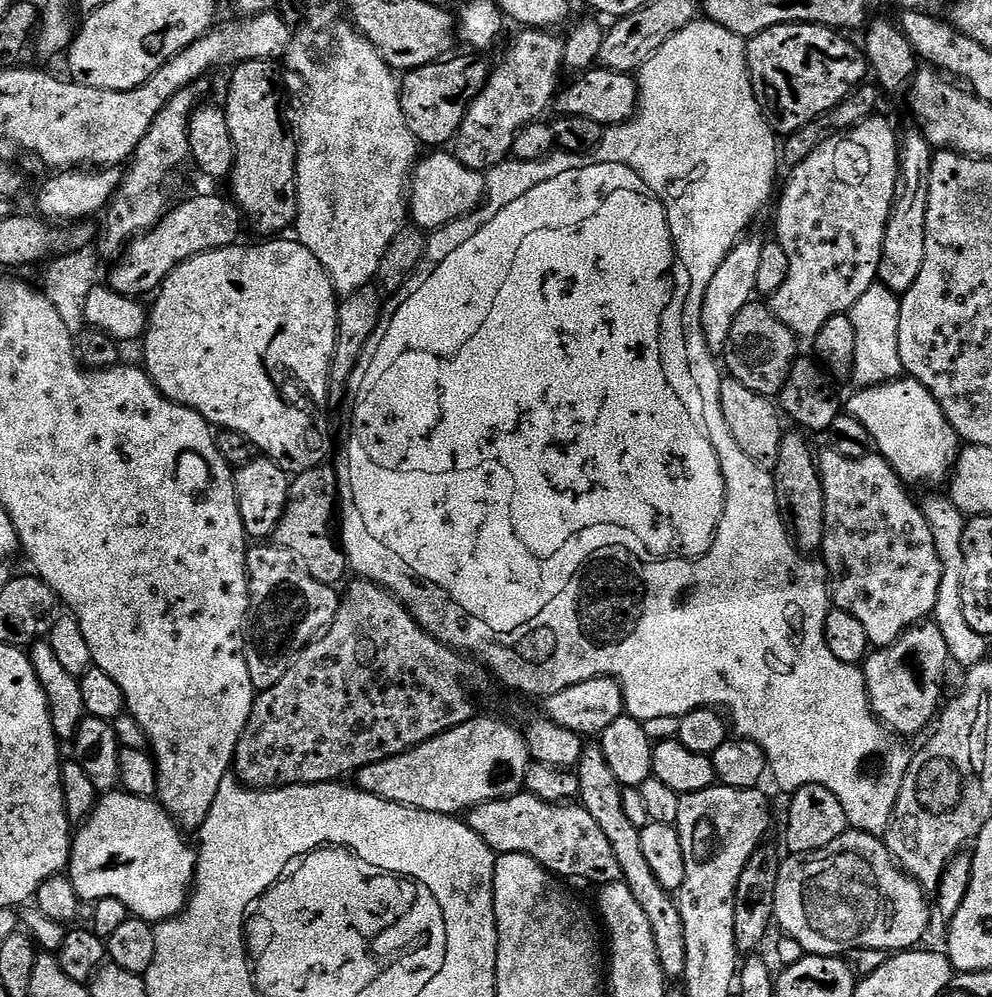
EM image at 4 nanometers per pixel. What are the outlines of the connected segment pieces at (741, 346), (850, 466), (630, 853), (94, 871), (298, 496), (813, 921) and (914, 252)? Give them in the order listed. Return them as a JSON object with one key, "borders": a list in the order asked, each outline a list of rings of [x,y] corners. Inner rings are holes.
{"borders":[[[[753,302],[742,306],[738,318],[734,318],[734,326],[730,326],[730,338],[726,338],[722,364],[731,379],[742,382],[742,386],[754,390],[754,394],[776,398],[782,386],[786,386],[786,378],[798,359],[796,344],[798,337],[773,314],[767,303]]],[[[831,450],[818,456],[822,494],[826,504],[826,530],[822,559],[828,567],[830,600],[835,607],[854,614],[866,630],[866,638],[873,649],[885,648],[915,624],[927,621],[938,602],[938,588],[942,583],[942,563],[934,546],[930,526],[923,517],[921,505],[912,496],[898,473],[879,454],[866,458],[846,458]]],[[[598,746],[585,747],[575,773],[579,778],[579,803],[594,818],[594,822],[598,823],[602,834],[609,839],[610,846],[613,847],[614,856],[618,859],[622,882],[630,888],[638,906],[644,910],[654,933],[654,943],[662,970],[669,981],[679,981],[686,970],[686,938],[679,905],[673,895],[658,882],[646,860],[642,851],[640,831],[627,818],[625,808],[622,806],[623,787],[614,778],[613,771],[610,770]]],[[[123,790],[106,792],[97,799],[96,808],[90,814],[87,822],[75,829],[72,837],[72,853],[68,859],[66,875],[74,882],[74,890],[78,890],[81,901],[95,902],[102,898],[118,898],[118,902],[122,902],[122,906],[126,906],[128,913],[135,917],[135,919],[146,920],[149,924],[155,926],[161,924],[164,920],[173,920],[188,905],[188,898],[192,890],[192,881],[196,878],[197,849],[193,845],[191,848],[184,839],[186,839],[186,836],[180,825],[168,815],[167,810],[155,799],[138,798],[137,796],[131,796],[129,792]]],[[[321,466],[295,473],[288,485],[286,510],[276,527],[274,544],[294,554],[296,561],[310,574],[310,578],[314,578],[314,582],[329,586],[345,583],[344,575],[349,575],[350,569],[348,556],[338,539],[338,481],[335,467]]],[[[855,830],[842,833],[830,846],[817,852],[789,855],[778,870],[774,910],[775,923],[784,931],[781,933],[789,940],[796,940],[805,953],[813,956],[843,957],[844,948],[873,948],[888,954],[912,950],[921,943],[919,940],[928,932],[928,923],[934,919],[929,897],[893,860],[887,843],[879,835]]],[[[919,130],[903,133],[900,140],[900,181],[896,184],[896,200],[892,203],[892,213],[886,226],[886,238],[882,242],[882,258],[876,271],[879,283],[891,292],[903,294],[914,286],[918,273],[922,271],[922,262],[926,262],[926,210],[928,209],[928,173],[932,169],[934,149],[924,133]]]]}

